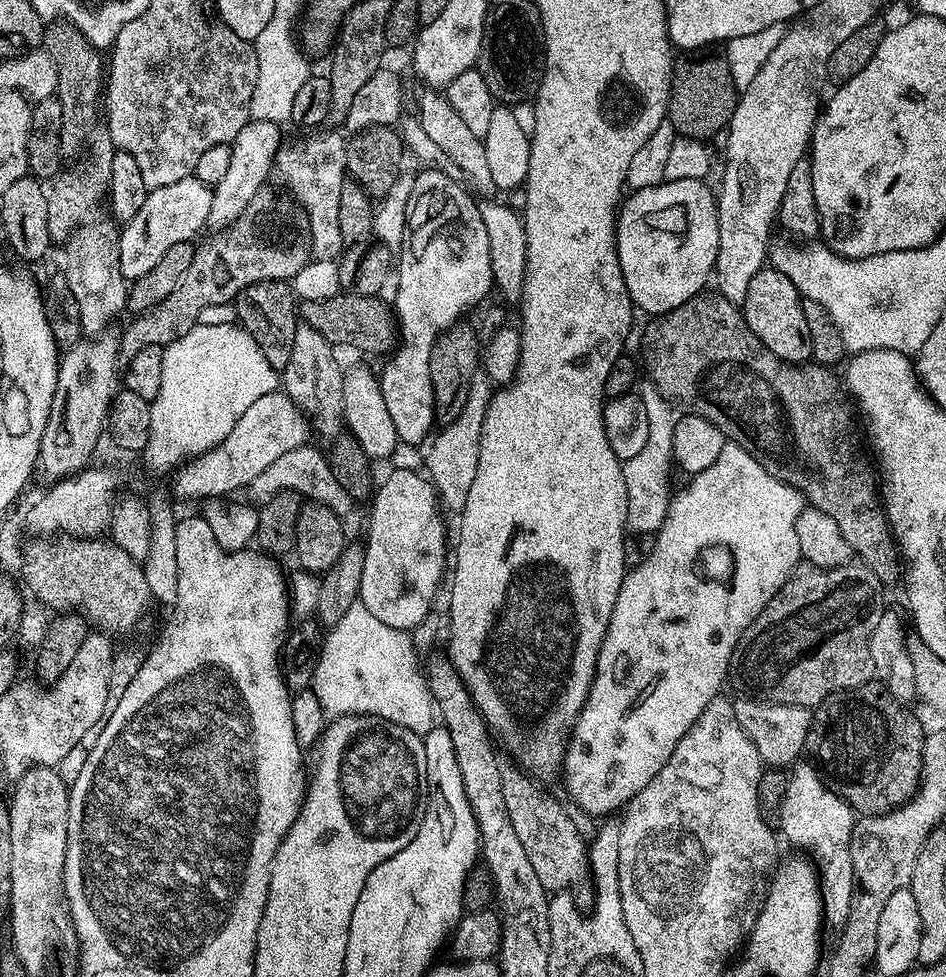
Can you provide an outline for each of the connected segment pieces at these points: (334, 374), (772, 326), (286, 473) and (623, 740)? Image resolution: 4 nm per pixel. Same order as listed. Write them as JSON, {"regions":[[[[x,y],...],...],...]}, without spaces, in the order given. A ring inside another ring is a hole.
{"regions":[[[[303,322],[297,323],[294,334],[294,350],[290,350],[290,362],[286,362],[282,373],[282,391],[285,396],[300,407],[308,417],[311,431],[316,432],[325,442],[331,442],[341,435],[345,427],[342,384],[344,372],[336,361],[334,345],[326,342],[318,330]]],[[[765,266],[754,279],[750,281],[750,287],[746,290],[746,298],[742,305],[744,321],[754,330],[758,342],[770,350],[778,358],[782,358],[791,364],[803,364],[812,360],[810,350],[810,330],[806,326],[806,318],[802,315],[804,300],[800,292],[778,269]]],[[[306,443],[300,448],[290,450],[282,454],[282,458],[277,458],[273,464],[266,466],[258,478],[254,478],[248,485],[247,495],[252,495],[253,505],[265,504],[268,500],[273,500],[279,492],[295,492],[297,496],[308,502],[325,504],[334,514],[341,518],[347,517],[347,512],[354,507],[354,501],[346,490],[342,490],[342,482],[334,478],[334,470],[327,455],[322,456],[311,443]]],[[[725,442],[722,446],[722,454],[718,454],[714,466],[706,466],[706,470],[695,473],[692,480],[680,493],[673,495],[668,501],[668,513],[662,522],[659,532],[655,533],[651,541],[652,549],[648,548],[644,561],[637,568],[625,571],[624,581],[618,590],[618,602],[614,602],[614,610],[610,614],[610,626],[602,638],[602,646],[596,663],[594,682],[590,686],[590,694],[582,706],[582,710],[576,719],[576,725],[572,728],[572,735],[568,738],[568,746],[564,749],[564,763],[562,765],[562,781],[568,796],[584,812],[592,816],[604,816],[607,812],[619,813],[632,799],[670,762],[670,754],[674,754],[674,746],[682,742],[682,738],[698,722],[702,710],[710,706],[710,702],[721,695],[720,687],[724,679],[729,679],[732,666],[732,655],[738,646],[738,638],[762,614],[766,602],[778,594],[781,586],[790,578],[797,564],[801,563],[802,557],[798,550],[798,514],[806,507],[806,501],[797,488],[792,487],[785,480],[779,480],[772,476],[757,462],[742,446],[731,442]]]]}

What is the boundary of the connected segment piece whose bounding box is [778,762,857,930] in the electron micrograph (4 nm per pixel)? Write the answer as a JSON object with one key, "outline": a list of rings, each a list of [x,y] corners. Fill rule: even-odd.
{"outline":[[[797,762],[787,769],[787,782],[785,798],[782,800],[782,816],[778,825],[778,832],[781,837],[785,836],[792,844],[812,852],[811,859],[818,869],[818,879],[821,883],[820,894],[824,901],[824,924],[827,927],[843,929],[848,915],[852,909],[852,890],[856,883],[852,859],[850,858],[850,842],[852,841],[852,827],[857,822],[852,807],[844,801],[836,791],[826,786],[825,777],[821,769],[815,763],[804,764]]]}

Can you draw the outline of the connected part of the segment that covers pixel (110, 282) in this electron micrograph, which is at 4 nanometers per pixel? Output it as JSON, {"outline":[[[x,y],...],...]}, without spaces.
{"outline":[[[108,218],[97,224],[96,222],[97,220],[84,224],[68,237],[68,269],[62,272],[63,279],[68,282],[70,294],[74,294],[74,302],[78,302],[81,333],[88,338],[95,338],[109,331],[108,323],[120,311],[125,311],[130,287],[118,262],[120,234],[117,225]]]}

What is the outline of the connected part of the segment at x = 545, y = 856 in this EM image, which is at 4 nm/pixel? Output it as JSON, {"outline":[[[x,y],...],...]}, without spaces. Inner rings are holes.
{"outline":[[[504,762],[500,765],[502,793],[505,806],[503,811],[508,814],[506,820],[507,827],[513,828],[518,834],[518,839],[522,841],[526,856],[530,861],[530,866],[534,869],[534,874],[538,877],[538,882],[542,883],[544,890],[550,894],[559,891],[574,890],[583,881],[587,881],[590,865],[588,863],[587,841],[583,840],[582,834],[571,816],[562,808],[561,804],[554,798],[542,792],[541,788],[533,778],[521,768],[517,768],[511,762]]]}

